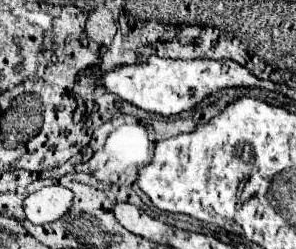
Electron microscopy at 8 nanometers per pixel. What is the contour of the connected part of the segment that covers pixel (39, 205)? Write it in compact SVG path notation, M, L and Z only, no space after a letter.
M46 186L24 200L26 218L34 224L52 224L64 218L74 204L74 192L64 186Z

